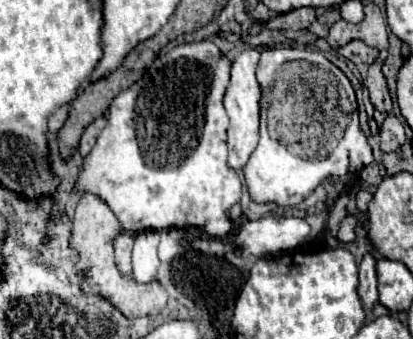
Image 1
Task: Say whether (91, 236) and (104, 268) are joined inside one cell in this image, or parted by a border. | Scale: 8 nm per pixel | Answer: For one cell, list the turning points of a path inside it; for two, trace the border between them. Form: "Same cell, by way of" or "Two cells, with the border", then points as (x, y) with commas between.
Same cell, by way of (94, 252)

